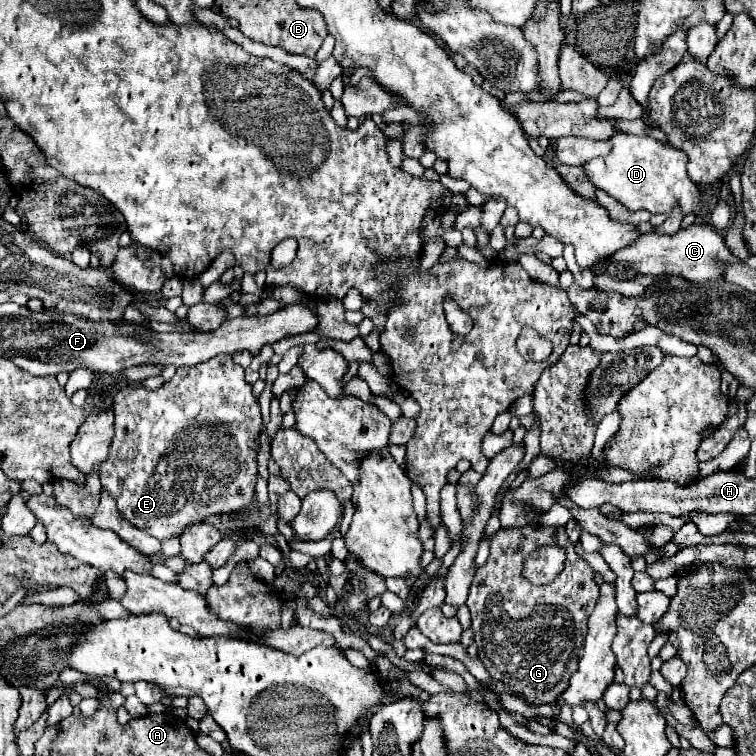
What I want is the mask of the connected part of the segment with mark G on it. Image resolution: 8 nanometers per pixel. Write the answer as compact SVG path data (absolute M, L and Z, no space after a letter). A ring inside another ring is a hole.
M523 527L515 531L499 529L491 539L491 553L483 567L477 567L467 607L471 611L471 627L475 631L475 643L479 647L479 659L493 679L501 679L511 685L515 691L523 693L531 703L551 703L557 699L567 687L571 675L577 671L577 663L583 655L583 639L587 635L587 617L595 609L595 601L599 597L599 585L593 581L593 569L585 559L581 559L575 551L575 545L567 539L565 529L551 527ZM555 543L565 549L565 569L557 575L557 579L549 585L533 585L523 577L523 563L529 553L539 547L547 547Z

